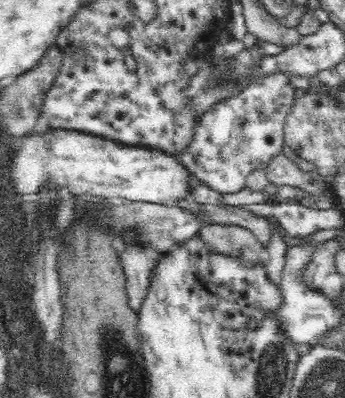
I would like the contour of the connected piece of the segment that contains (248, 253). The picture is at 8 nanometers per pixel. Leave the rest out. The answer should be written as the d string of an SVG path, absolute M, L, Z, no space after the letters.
M213 223L201 229L203 240L213 248L231 256L243 256L247 263L258 266L259 253L263 251L254 233L237 224Z

